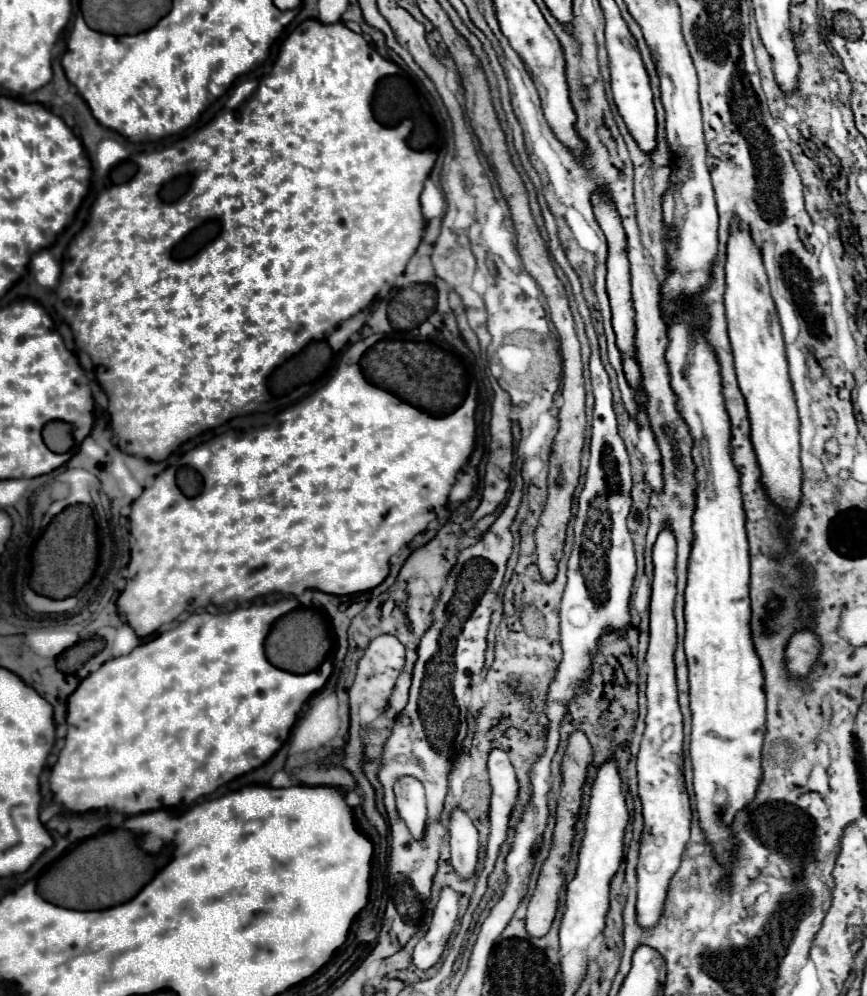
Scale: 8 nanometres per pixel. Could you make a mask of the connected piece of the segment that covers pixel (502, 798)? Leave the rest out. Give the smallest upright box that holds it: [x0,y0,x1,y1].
[456,749,518,945]

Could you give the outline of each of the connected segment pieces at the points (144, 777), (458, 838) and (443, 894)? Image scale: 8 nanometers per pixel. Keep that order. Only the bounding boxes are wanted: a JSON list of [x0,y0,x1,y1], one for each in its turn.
[[50,597,332,815],[450,807,480,879],[412,885,458,969]]

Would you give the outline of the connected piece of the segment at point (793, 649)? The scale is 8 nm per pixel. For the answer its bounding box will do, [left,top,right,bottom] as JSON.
[786,631,820,677]

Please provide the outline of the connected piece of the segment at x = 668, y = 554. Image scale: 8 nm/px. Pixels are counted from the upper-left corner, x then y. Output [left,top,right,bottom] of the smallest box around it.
[638,523,690,929]

